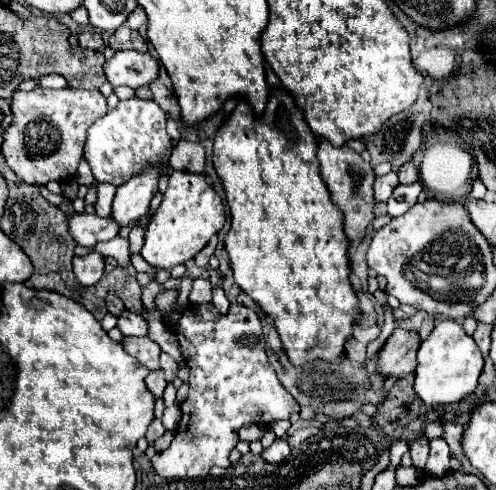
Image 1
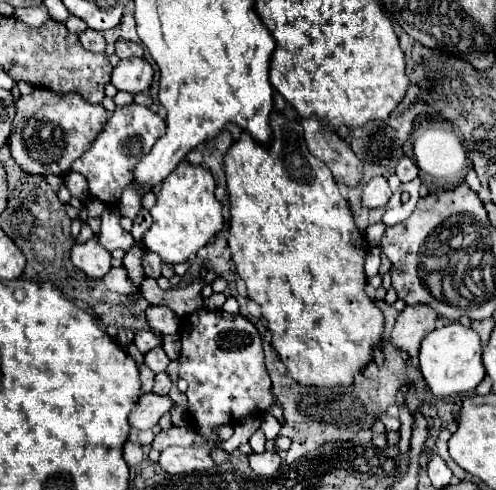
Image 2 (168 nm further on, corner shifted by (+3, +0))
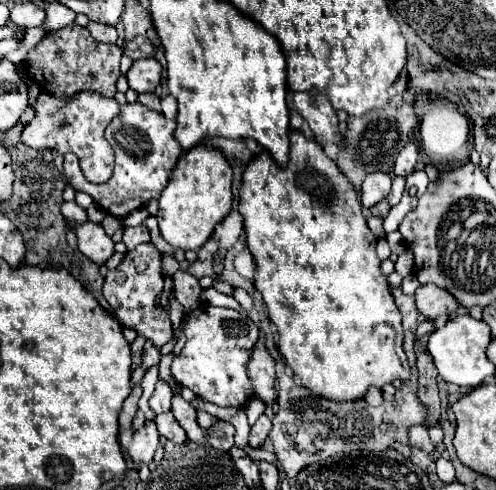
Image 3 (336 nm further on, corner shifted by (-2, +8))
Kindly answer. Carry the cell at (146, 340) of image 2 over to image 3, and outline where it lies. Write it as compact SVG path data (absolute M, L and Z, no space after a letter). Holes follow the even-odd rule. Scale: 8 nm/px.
M145 344L145 348L143 348L143 362L141 362L143 370L149 370L151 366L159 364L159 358L161 358L159 348L155 348L153 344Z

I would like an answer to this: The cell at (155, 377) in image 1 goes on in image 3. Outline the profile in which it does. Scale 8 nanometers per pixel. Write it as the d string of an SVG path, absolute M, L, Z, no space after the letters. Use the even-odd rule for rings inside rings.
M147 422L145 428L133 434L133 444L129 446L129 458L133 460L133 468L139 470L141 464L149 466L155 458L155 450L159 446L159 432L155 422Z

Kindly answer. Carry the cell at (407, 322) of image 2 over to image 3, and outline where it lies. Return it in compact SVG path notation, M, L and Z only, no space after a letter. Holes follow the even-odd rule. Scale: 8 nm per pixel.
M435 284L419 286L415 292L415 298L417 298L417 310L433 320L439 314L451 314L461 306L455 296L451 296L447 290L439 288Z

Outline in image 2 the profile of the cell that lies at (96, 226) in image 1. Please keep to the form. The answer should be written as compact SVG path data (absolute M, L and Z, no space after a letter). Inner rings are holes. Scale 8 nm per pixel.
M106 208L104 210L104 220L102 220L102 226L100 226L100 232L94 234L94 238L98 240L98 244L110 252L114 252L116 248L122 248L124 252L132 248L134 244L134 238L130 232L122 230L120 226L120 210L118 208Z

